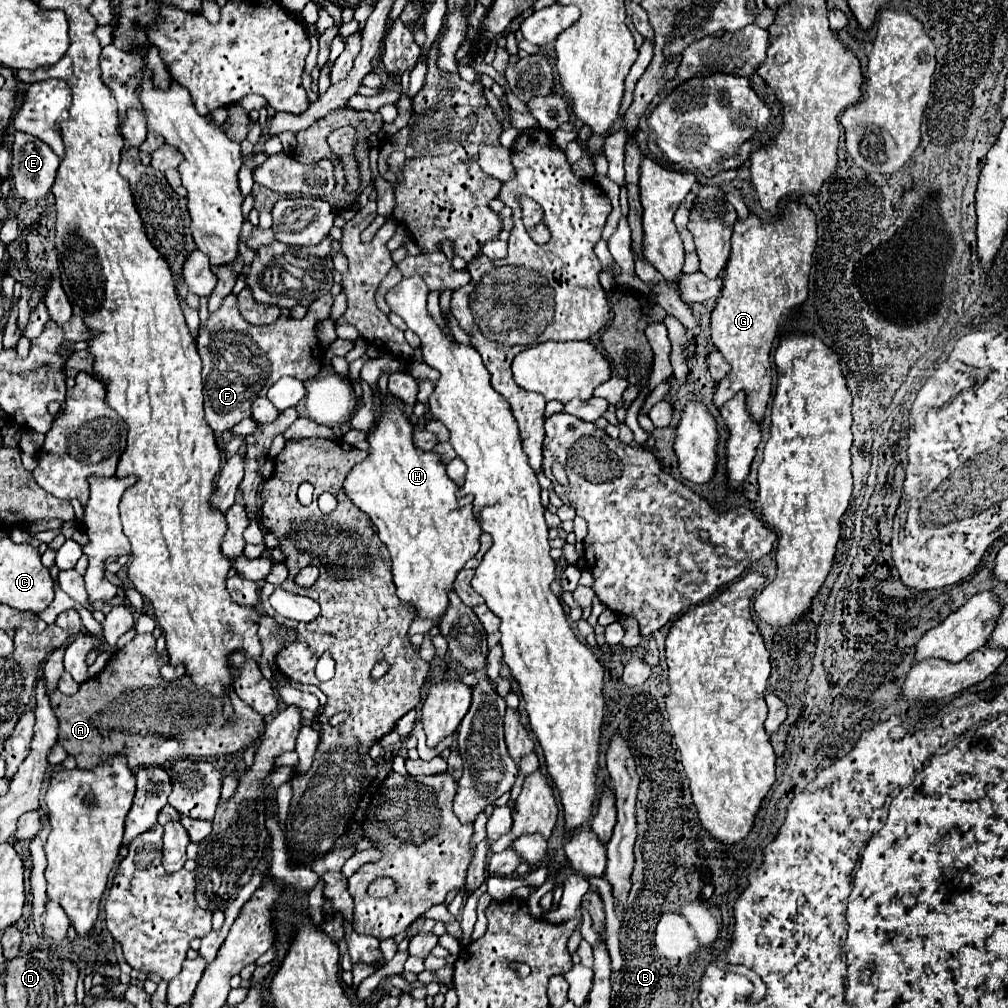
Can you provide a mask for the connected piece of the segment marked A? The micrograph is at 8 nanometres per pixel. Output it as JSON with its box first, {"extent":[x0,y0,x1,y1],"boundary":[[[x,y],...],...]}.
{"extent":[50,635,264,769],"boundary":[[[136,635],[130,643],[126,643],[122,649],[118,649],[108,665],[102,669],[100,675],[84,681],[74,695],[64,695],[58,689],[50,695],[50,701],[54,703],[54,713],[58,713],[60,719],[60,735],[58,743],[66,749],[70,757],[76,759],[76,765],[80,769],[92,769],[100,761],[104,761],[108,755],[122,751],[128,757],[128,767],[138,769],[146,765],[164,765],[172,759],[180,757],[216,757],[216,755],[228,755],[236,753],[240,749],[246,749],[250,745],[258,745],[262,731],[264,731],[264,717],[256,713],[250,705],[246,705],[232,689],[226,689],[226,695],[232,701],[234,715],[226,719],[222,715],[224,703],[214,697],[210,691],[200,689],[192,683],[188,675],[176,681],[164,681],[158,673],[158,669],[168,663],[168,653],[156,651],[156,639],[146,635]]]}

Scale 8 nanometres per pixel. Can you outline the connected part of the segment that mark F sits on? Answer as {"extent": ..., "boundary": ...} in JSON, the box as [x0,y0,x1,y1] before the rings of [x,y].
{"extent":[198,295,324,433],"boundary":[[[228,295],[222,301],[222,307],[214,311],[206,323],[198,329],[198,353],[202,357],[202,381],[204,381],[204,411],[206,421],[214,433],[224,433],[240,419],[250,417],[250,403],[256,397],[264,397],[266,391],[284,375],[296,379],[312,379],[318,375],[320,365],[324,363],[324,351],[320,349],[318,339],[314,339],[314,323],[318,317],[308,309],[304,319],[280,317],[276,323],[266,327],[254,327],[246,323],[238,311],[238,299]]]}

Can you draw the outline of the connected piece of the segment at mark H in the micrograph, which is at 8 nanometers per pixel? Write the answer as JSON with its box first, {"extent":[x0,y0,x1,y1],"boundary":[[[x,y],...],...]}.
{"extent":[342,403,482,635],"boundary":[[[380,403],[380,415],[372,431],[366,435],[366,441],[370,445],[368,457],[350,469],[342,491],[378,527],[380,539],[392,555],[392,573],[398,599],[412,603],[418,611],[418,617],[432,619],[434,627],[430,635],[438,635],[436,621],[448,607],[448,591],[452,591],[452,583],[464,563],[478,553],[478,537],[482,535],[482,531],[478,531],[478,521],[474,519],[470,495],[458,497],[460,487],[446,475],[446,463],[442,461],[442,455],[436,451],[428,453],[418,449],[412,435],[414,425],[408,415],[398,405]]]}

